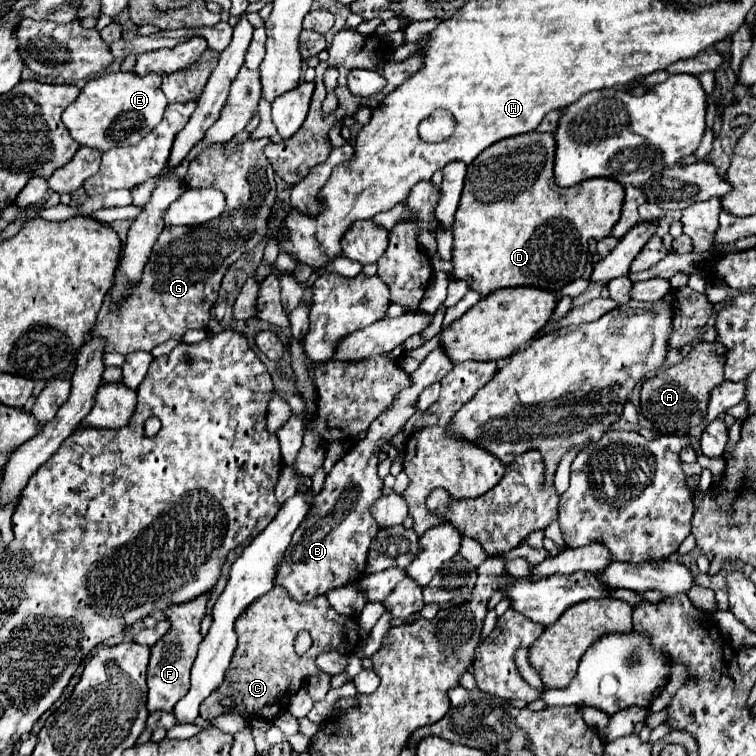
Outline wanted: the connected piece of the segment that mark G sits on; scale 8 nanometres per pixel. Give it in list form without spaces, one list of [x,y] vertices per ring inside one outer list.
[[[248,138],[242,142],[234,152],[226,152],[224,144],[210,144],[206,150],[202,150],[188,166],[186,174],[186,186],[188,188],[216,188],[226,196],[226,208],[220,218],[212,222],[204,222],[198,226],[166,226],[162,234],[156,240],[156,246],[152,248],[148,268],[144,270],[144,278],[140,286],[136,286],[136,294],[124,302],[124,314],[116,318],[116,314],[106,314],[96,326],[92,328],[92,338],[104,338],[104,352],[118,352],[118,354],[130,354],[130,352],[150,352],[154,346],[174,338],[182,340],[186,330],[190,328],[206,328],[210,318],[210,308],[218,298],[220,280],[226,272],[226,268],[236,262],[244,252],[252,250],[262,238],[266,236],[268,216],[270,208],[276,198],[276,184],[274,184],[274,172],[264,156],[264,146],[270,144],[268,138]]]

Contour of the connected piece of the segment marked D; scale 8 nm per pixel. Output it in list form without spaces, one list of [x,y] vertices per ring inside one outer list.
[[[528,132],[528,134],[518,134],[516,138],[504,138],[504,142],[496,142],[496,146],[490,146],[488,150],[484,150],[484,154],[480,154],[468,166],[462,200],[460,200],[460,206],[456,210],[456,218],[454,218],[454,226],[452,226],[454,246],[452,246],[452,260],[450,262],[452,262],[452,278],[454,280],[464,280],[464,282],[470,284],[472,290],[486,296],[494,290],[516,288],[516,286],[536,286],[536,288],[546,288],[548,292],[558,292],[566,284],[570,284],[572,280],[582,278],[586,262],[588,262],[588,242],[590,240],[602,240],[604,236],[610,234],[610,230],[614,228],[614,224],[616,224],[616,220],[620,218],[620,212],[622,212],[624,188],[610,178],[592,178],[592,180],[584,180],[582,184],[578,184],[574,188],[560,190],[560,186],[556,186],[556,182],[554,182],[552,164],[554,164],[554,138],[552,138],[552,134]]]

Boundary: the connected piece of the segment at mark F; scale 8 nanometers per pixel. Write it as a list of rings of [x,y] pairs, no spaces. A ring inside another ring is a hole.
[[[204,594],[204,598],[196,598],[196,602],[184,602],[184,606],[168,606],[164,610],[166,620],[170,622],[172,630],[152,646],[150,654],[150,664],[148,664],[148,710],[164,710],[172,712],[174,704],[186,696],[190,688],[190,668],[194,664],[194,658],[198,654],[198,646],[202,642],[200,634],[200,620],[206,614],[206,604],[208,604],[210,594]]]

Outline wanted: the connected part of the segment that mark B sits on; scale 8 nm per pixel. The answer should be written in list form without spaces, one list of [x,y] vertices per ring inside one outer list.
[[[434,348],[420,364],[420,368],[410,376],[412,384],[400,390],[400,394],[396,394],[396,398],[392,400],[392,406],[388,406],[370,424],[366,438],[360,440],[352,448],[352,452],[346,452],[330,470],[322,492],[318,494],[318,498],[314,498],[312,510],[294,532],[284,560],[278,566],[276,584],[286,588],[294,600],[312,600],[314,596],[320,596],[330,588],[350,584],[364,574],[368,546],[378,532],[376,520],[370,514],[370,506],[382,496],[382,480],[376,474],[378,452],[406,424],[406,420],[414,412],[418,412],[420,394],[430,384],[440,382],[450,370],[452,362],[444,354],[444,350]]]

